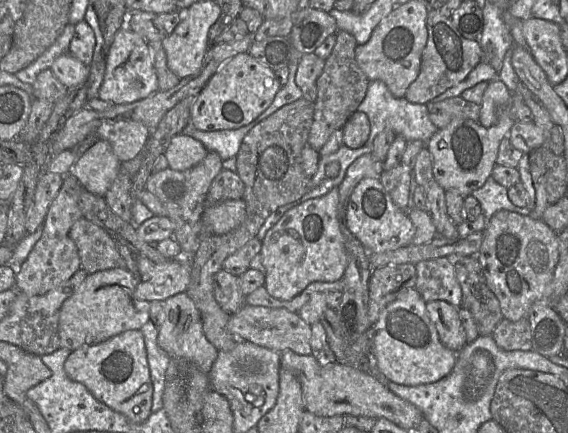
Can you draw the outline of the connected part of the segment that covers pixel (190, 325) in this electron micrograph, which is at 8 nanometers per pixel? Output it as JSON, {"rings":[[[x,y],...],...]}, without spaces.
{"rings":[[[185,292],[177,293],[162,303],[163,321],[158,326],[157,342],[173,360],[186,360],[208,374],[218,356],[218,350],[207,340],[201,315],[193,300]]]}

